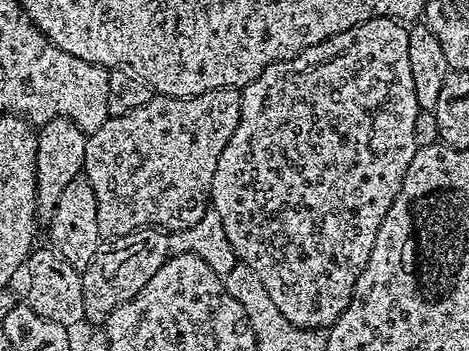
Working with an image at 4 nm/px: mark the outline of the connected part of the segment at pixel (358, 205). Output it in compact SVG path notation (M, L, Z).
M370 19L345 33L337 33L305 49L292 59L283 59L269 65L254 81L242 88L241 121L237 133L233 133L229 145L225 147L225 153L221 153L221 161L217 163L217 173L213 175L211 186L210 206L213 208L214 218L225 229L225 237L229 237L234 258L249 265L249 269L253 269L253 273L261 277L261 285L265 285L269 297L273 297L273 305L277 305L277 309L281 309L281 313L285 313L285 317L298 327L330 329L343 316L352 301L357 281L371 259L377 233L401 189L403 178L409 169L409 161L413 161L415 156L415 130L419 127L421 108L417 101L417 89L413 89L413 69L409 69L407 32L408 28L394 19Z

